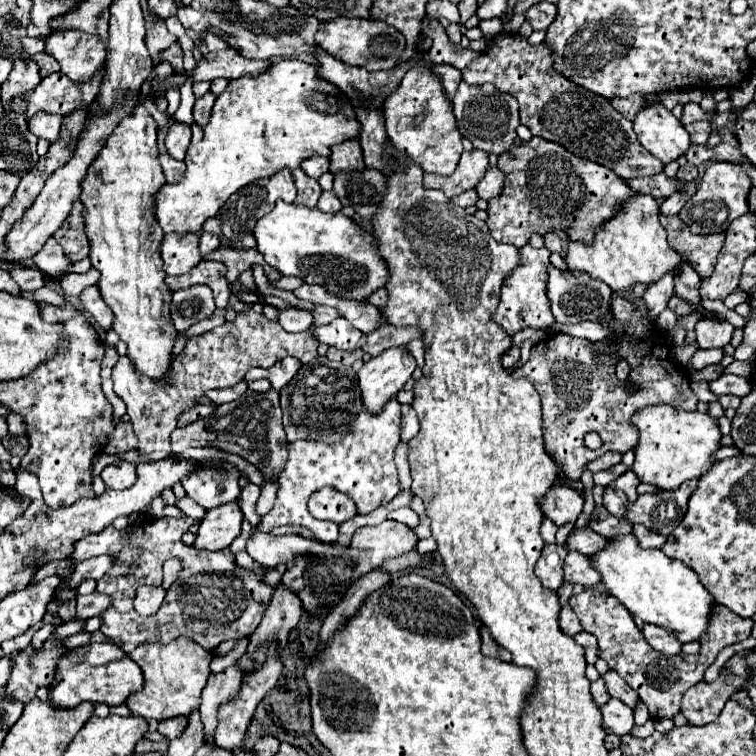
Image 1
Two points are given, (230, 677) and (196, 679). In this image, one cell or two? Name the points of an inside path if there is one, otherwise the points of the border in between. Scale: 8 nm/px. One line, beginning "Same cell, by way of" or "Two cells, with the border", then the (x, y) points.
Two cells, with the border (199, 710), (201, 703), (201, 694), (204, 690), (204, 687), (206, 686), (206, 683), (208, 682), (208, 679), (210, 678), (211, 673)

